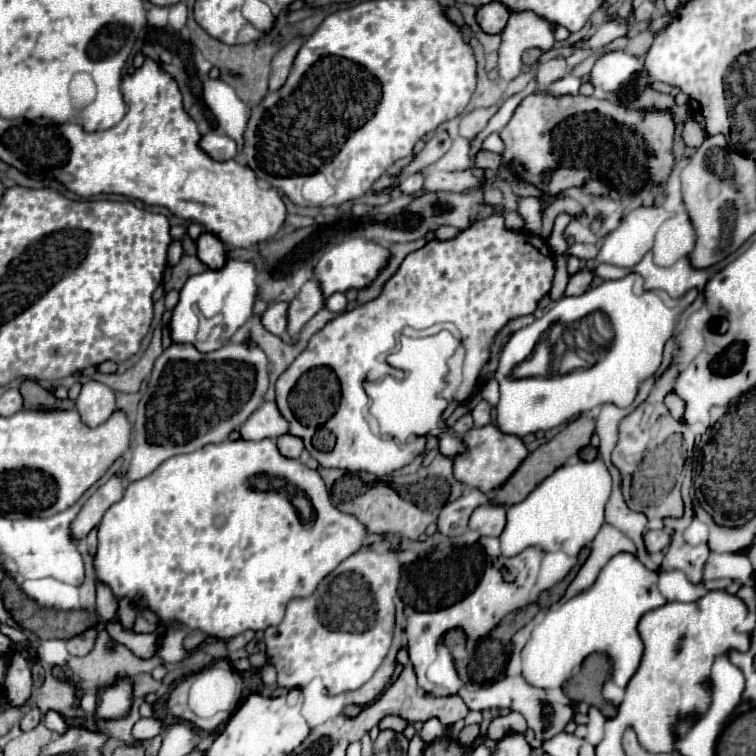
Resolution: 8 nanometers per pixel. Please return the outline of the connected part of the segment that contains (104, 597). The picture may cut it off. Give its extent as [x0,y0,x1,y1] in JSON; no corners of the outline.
[97,584,117,622]

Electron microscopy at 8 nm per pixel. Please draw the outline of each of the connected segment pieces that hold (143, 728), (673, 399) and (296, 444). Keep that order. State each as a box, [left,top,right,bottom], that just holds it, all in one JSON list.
[[133,718,161,742],[663,392,685,420],[277,434,303,458]]

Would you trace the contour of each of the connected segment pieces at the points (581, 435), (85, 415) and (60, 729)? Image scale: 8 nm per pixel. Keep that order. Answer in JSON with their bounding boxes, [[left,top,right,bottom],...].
[[491,416,595,504],[75,380,117,428],[45,710,69,736]]

